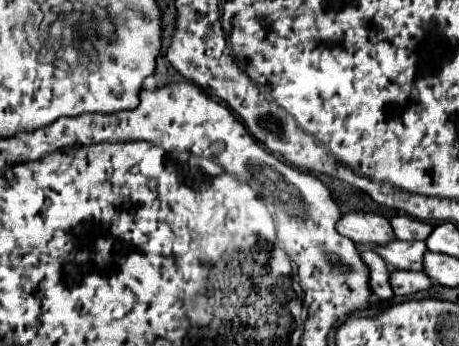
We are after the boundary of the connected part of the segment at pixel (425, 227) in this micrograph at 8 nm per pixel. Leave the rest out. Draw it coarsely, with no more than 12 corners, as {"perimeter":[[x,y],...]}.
{"perimeter":[[396,215],[390,223],[396,239],[424,241],[430,223],[410,215]]}

